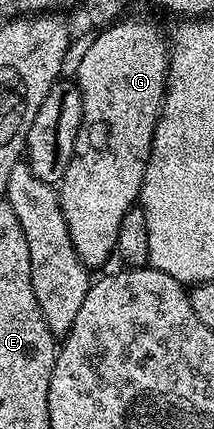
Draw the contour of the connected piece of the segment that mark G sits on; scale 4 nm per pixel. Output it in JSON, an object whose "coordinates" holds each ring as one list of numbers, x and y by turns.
{"coordinates":[[127,18,119,21,105,29,97,32,98,36,86,47,86,52,78,59,78,76,76,82,78,92,82,95,82,120,80,129,76,133,76,149,72,161,68,161,68,169,64,173,61,183,57,184,58,200,64,213,64,221,68,225,68,233,72,237,72,245,80,257,80,261,86,264,87,268,102,267,109,261,110,255,116,251,116,233,120,233,120,221,124,221,124,213,132,209,142,194,142,182,146,172,146,162,152,149,152,137,158,124,158,114,162,111,162,98,166,96,166,74,170,68,170,51,168,50,168,39,162,36,162,31,154,23,137,23,136,20]]}

